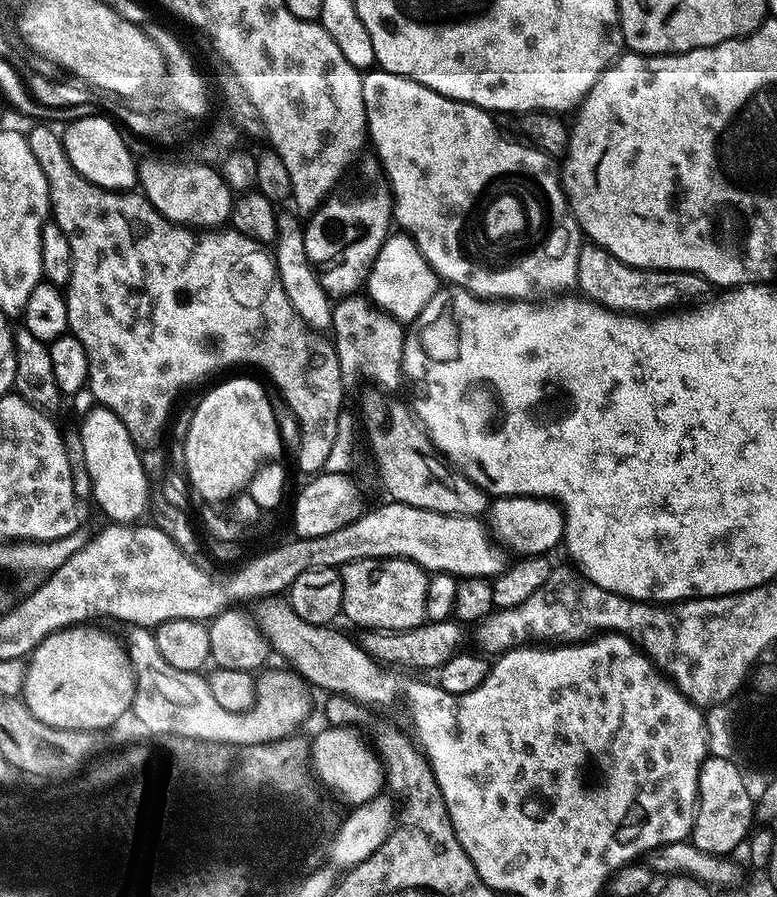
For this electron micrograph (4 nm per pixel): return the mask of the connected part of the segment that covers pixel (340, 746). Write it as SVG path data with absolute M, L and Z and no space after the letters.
M351 727L324 728L316 737L311 737L311 771L315 779L329 793L337 792L348 806L375 800L381 795L380 788L385 783L384 770L381 767L375 751L369 745L364 745Z

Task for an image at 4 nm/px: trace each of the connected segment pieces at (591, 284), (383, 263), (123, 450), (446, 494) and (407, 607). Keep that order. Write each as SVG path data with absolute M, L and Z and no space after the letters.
M591 242L580 245L576 288L584 291L581 293L587 299L611 312L639 314L644 318L664 314L681 306L695 305L703 301L710 292L708 281L692 272L655 272L649 268L632 268Z
M403 234L389 235L382 250L378 250L366 281L368 299L405 326L416 320L418 314L422 314L422 310L430 302L430 298L434 298L442 284L440 277L426 262L426 258L422 258L416 243L408 244L409 240L410 237Z
M95 406L84 414L78 425L82 438L83 453L86 454L86 467L93 482L91 499L96 502L109 517L109 521L118 524L134 524L143 521L149 515L148 485L150 479L142 466L141 449L130 438L126 426L108 408Z
M372 394L362 404L360 412L364 415L368 438L372 446L372 456L380 470L384 488L389 492L391 499L397 504L418 506L422 510L434 510L451 516L483 517L490 507L490 497L481 490L471 478L464 475L459 468L448 463L441 452L432 445L432 439L423 424L416 419L416 413L407 403L388 405L385 395Z
M387 556L381 560L355 560L339 569L342 578L343 619L357 624L360 630L379 630L382 632L401 632L425 623L426 600L429 573L412 560L400 556Z

